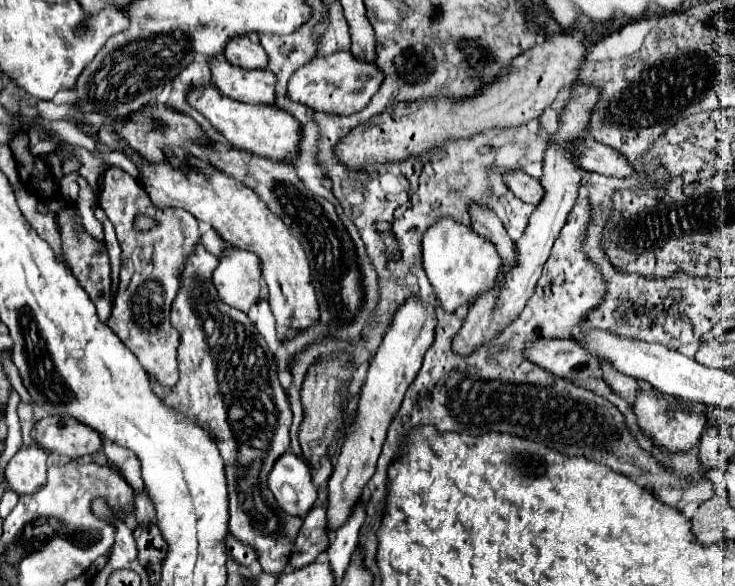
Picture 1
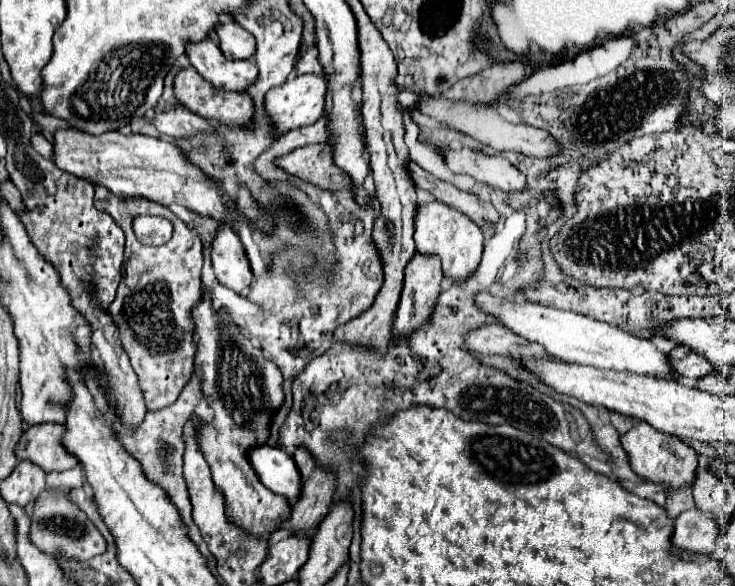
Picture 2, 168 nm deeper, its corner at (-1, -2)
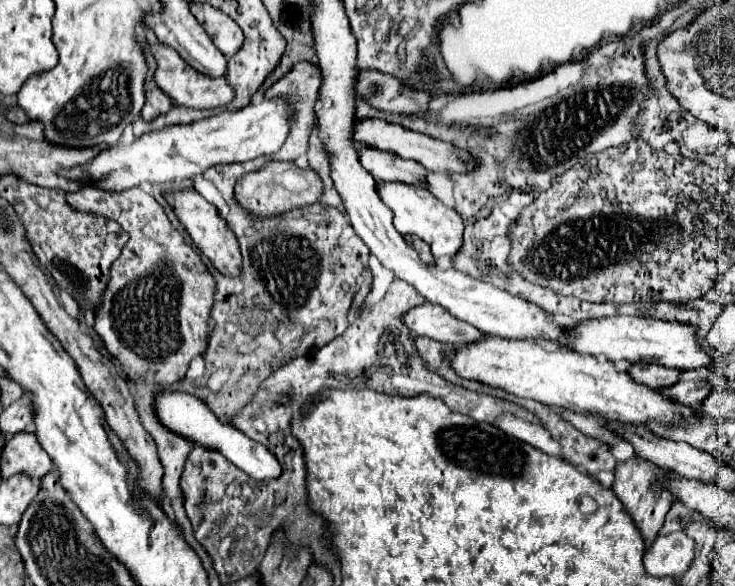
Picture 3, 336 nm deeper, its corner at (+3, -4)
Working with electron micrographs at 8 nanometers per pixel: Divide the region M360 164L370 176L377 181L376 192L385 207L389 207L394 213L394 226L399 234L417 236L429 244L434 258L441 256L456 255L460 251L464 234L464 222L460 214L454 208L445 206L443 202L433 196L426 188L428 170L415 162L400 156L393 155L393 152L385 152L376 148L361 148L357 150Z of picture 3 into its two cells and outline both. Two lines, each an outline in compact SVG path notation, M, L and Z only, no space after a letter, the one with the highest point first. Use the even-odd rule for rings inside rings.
M361 148L357 150L360 164L370 176L377 181L403 182L420 188L426 187L428 170L415 162L393 152L385 152L376 148Z
M403 182L376 183L376 192L385 207L394 213L394 226L399 234L417 236L429 244L434 258L456 255L460 251L464 234L464 222L454 208L445 206L426 187L420 188Z

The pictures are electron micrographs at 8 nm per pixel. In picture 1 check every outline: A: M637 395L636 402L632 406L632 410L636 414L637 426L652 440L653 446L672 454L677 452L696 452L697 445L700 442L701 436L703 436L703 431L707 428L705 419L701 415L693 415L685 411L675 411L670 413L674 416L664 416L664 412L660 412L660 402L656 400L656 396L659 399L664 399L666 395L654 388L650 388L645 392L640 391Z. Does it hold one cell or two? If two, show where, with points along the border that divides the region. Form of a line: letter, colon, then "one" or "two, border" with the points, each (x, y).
A: one

